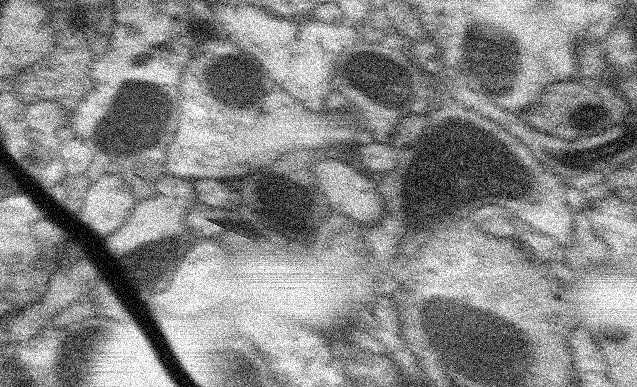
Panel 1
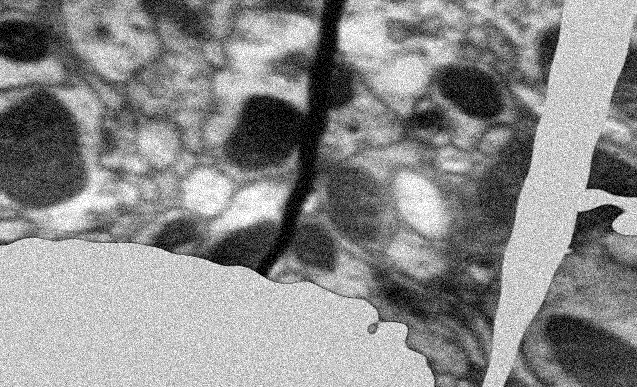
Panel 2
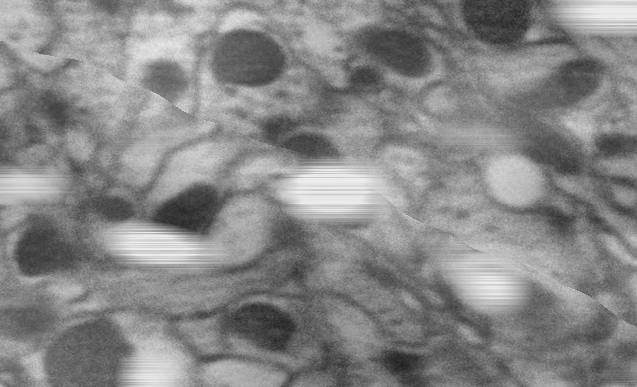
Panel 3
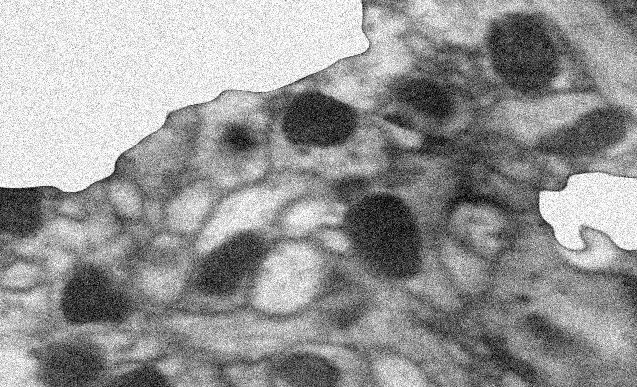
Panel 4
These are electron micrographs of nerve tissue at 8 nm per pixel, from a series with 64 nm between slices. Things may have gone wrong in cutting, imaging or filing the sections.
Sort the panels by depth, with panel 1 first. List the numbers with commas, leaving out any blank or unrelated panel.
1, 2, 3, 4

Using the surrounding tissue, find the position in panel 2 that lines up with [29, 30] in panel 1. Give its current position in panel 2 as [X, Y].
[144, 33]

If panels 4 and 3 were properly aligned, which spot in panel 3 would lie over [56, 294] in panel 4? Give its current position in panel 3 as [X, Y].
[11, 245]

